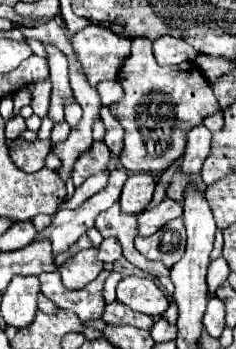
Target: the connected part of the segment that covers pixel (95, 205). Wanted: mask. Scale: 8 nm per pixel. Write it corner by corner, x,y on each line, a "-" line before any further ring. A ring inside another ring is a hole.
124,169
110,171
108,185
102,191
92,195
88,201
84,201
82,207
78,207
74,211
70,211
70,209
56,211
52,217
52,223
36,235
36,241
50,239
54,255
66,251
72,243
78,241
78,237
86,235
86,231
94,227
94,219
98,217
98,213
106,211
110,205
114,205
118,201
126,179
128,179
128,175

